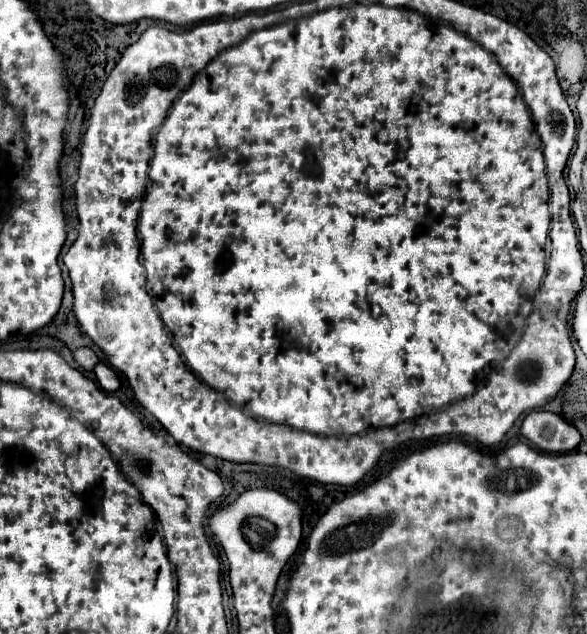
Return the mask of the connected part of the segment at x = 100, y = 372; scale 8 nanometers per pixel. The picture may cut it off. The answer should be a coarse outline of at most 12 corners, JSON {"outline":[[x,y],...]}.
{"outline":[[97,363],[93,371],[107,393],[119,389],[117,373]]}

